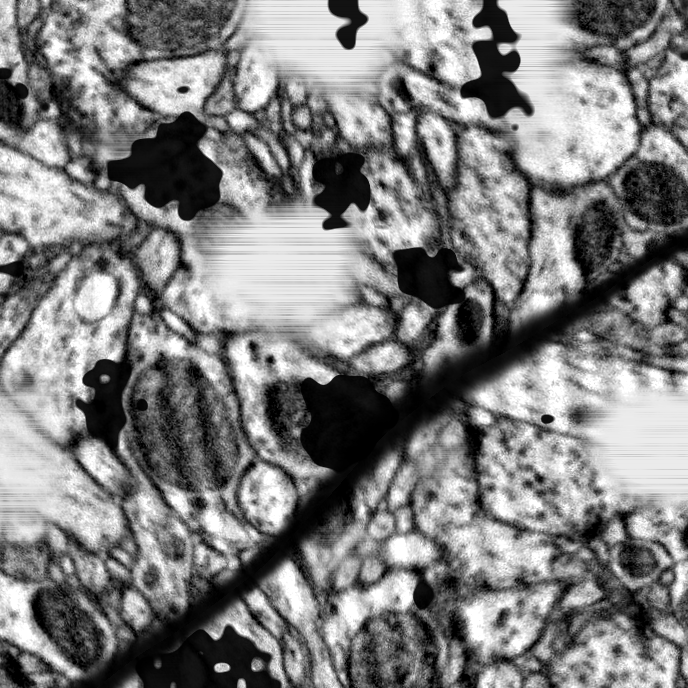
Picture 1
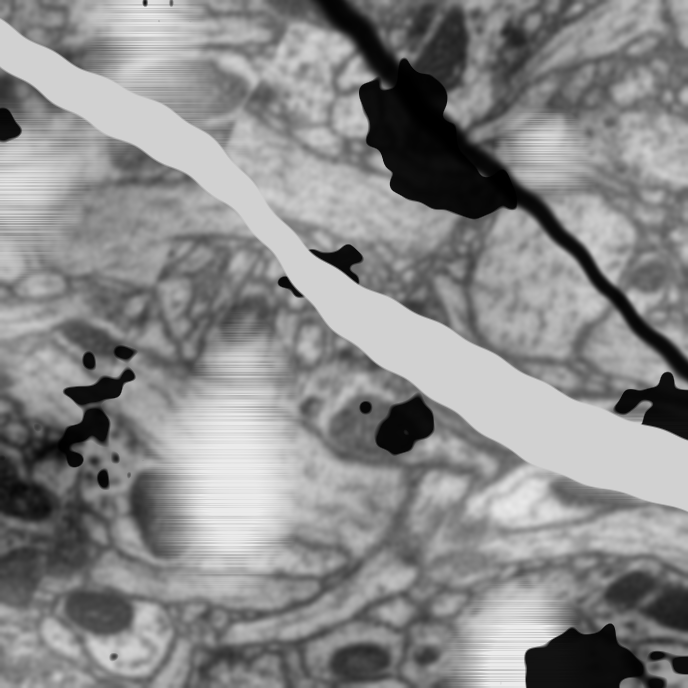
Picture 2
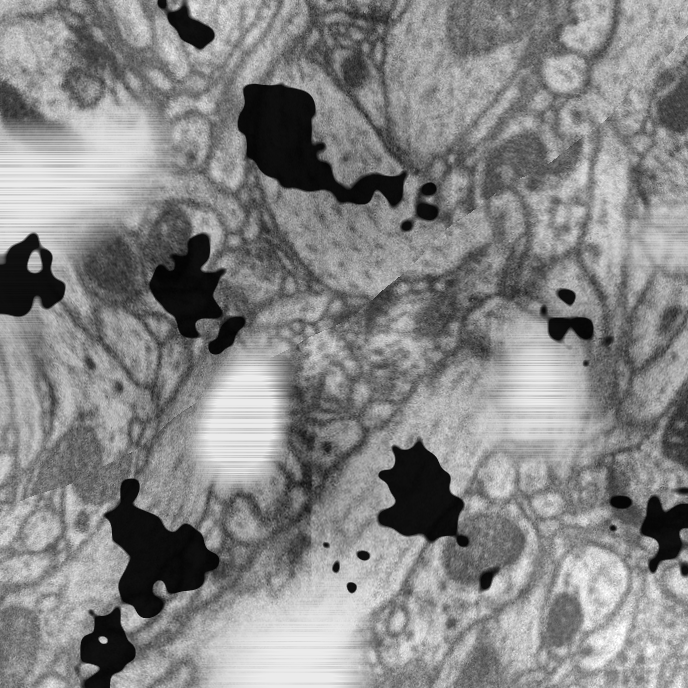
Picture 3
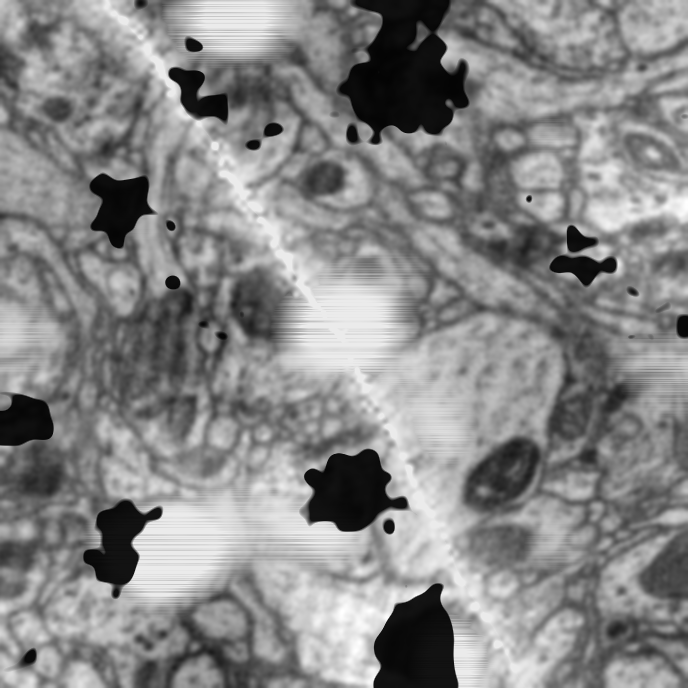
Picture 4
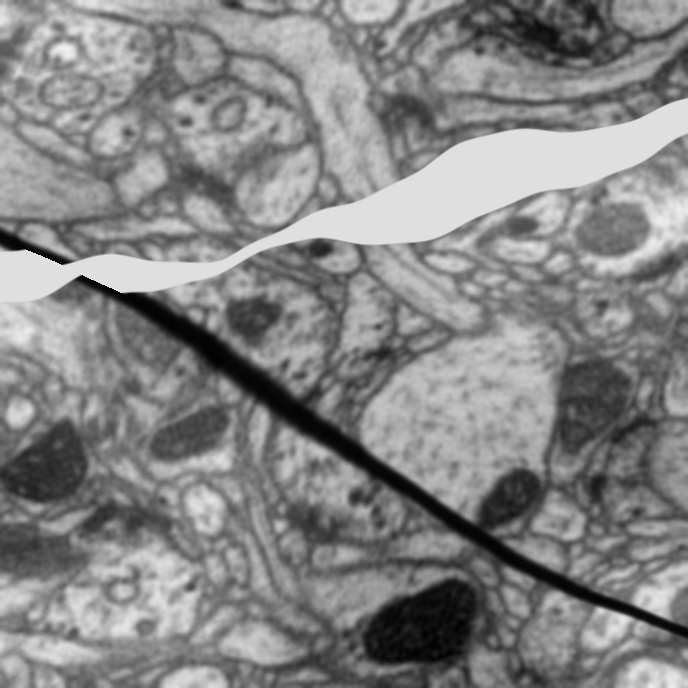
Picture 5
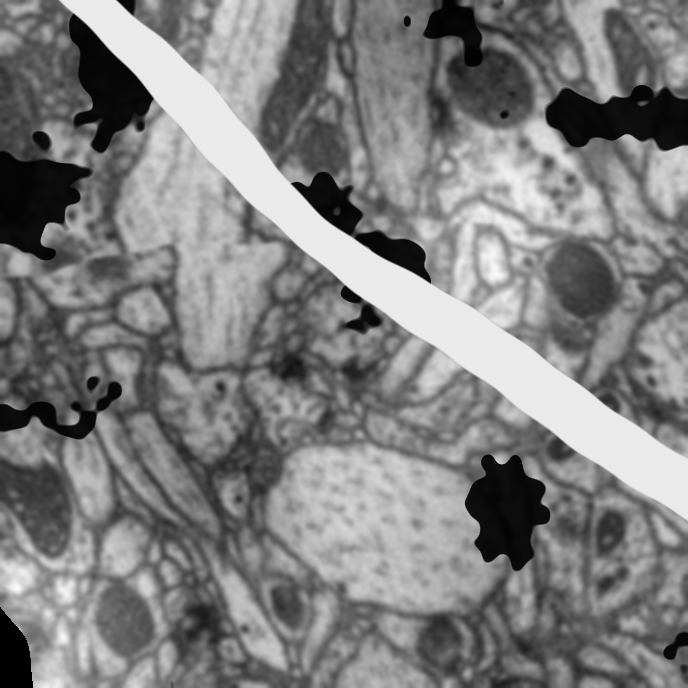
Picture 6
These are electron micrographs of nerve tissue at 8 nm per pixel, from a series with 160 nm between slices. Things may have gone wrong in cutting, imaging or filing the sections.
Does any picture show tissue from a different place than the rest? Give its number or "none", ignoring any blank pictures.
1

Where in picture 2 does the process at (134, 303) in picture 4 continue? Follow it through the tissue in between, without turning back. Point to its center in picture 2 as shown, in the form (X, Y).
(3, 257)

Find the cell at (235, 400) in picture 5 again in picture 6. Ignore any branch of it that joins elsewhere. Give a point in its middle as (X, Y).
(289, 286)

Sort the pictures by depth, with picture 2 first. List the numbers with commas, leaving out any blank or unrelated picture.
2, 3, 6, 5, 4

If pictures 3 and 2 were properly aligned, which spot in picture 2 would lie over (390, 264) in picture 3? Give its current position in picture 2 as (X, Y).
(499, 343)

